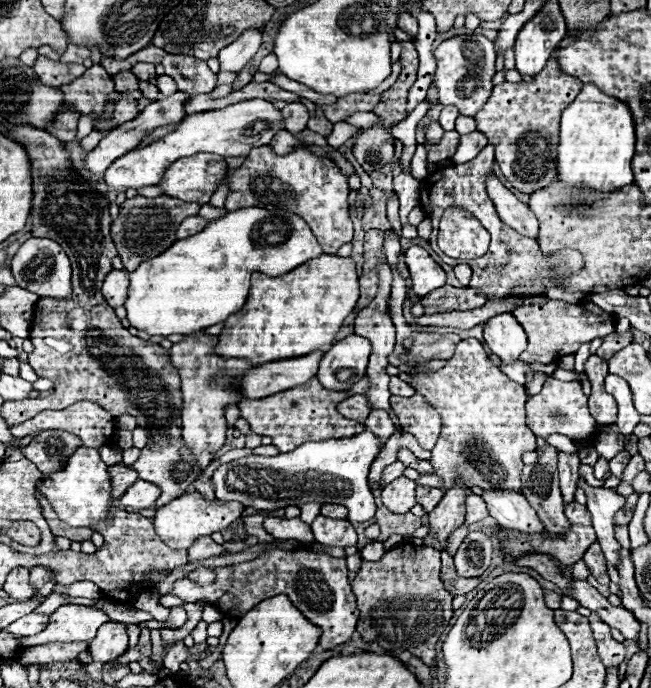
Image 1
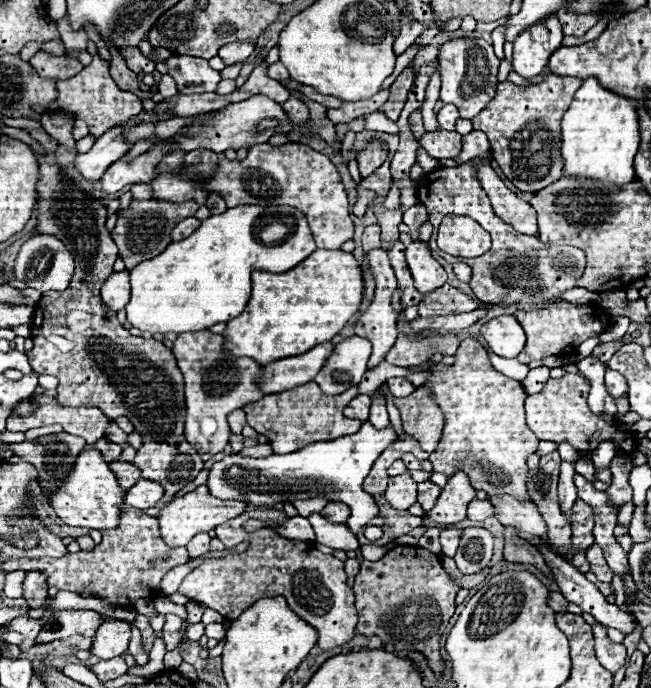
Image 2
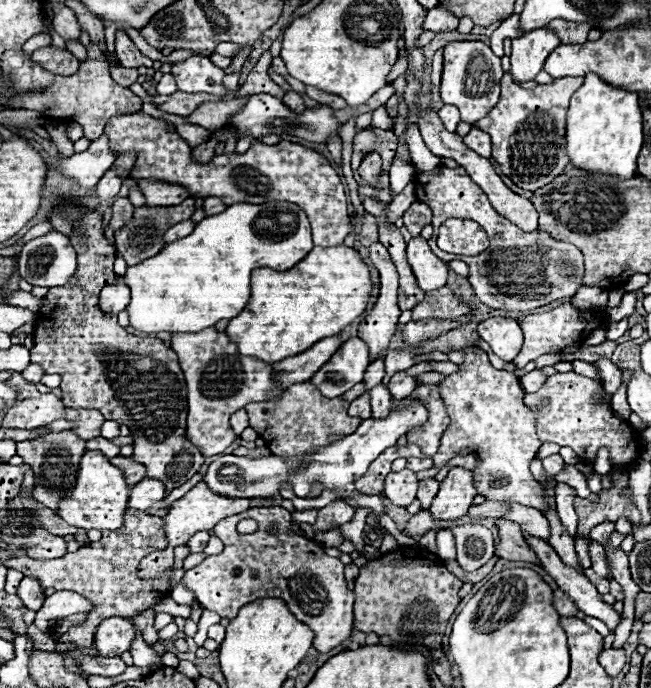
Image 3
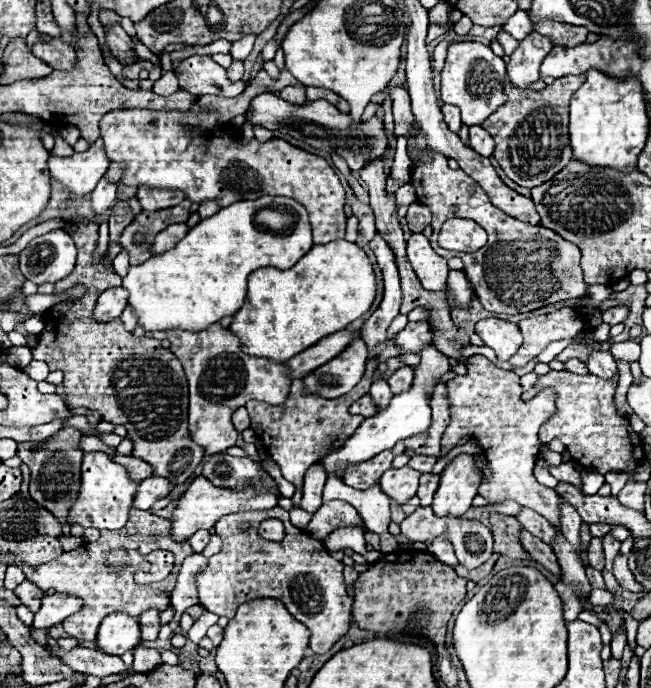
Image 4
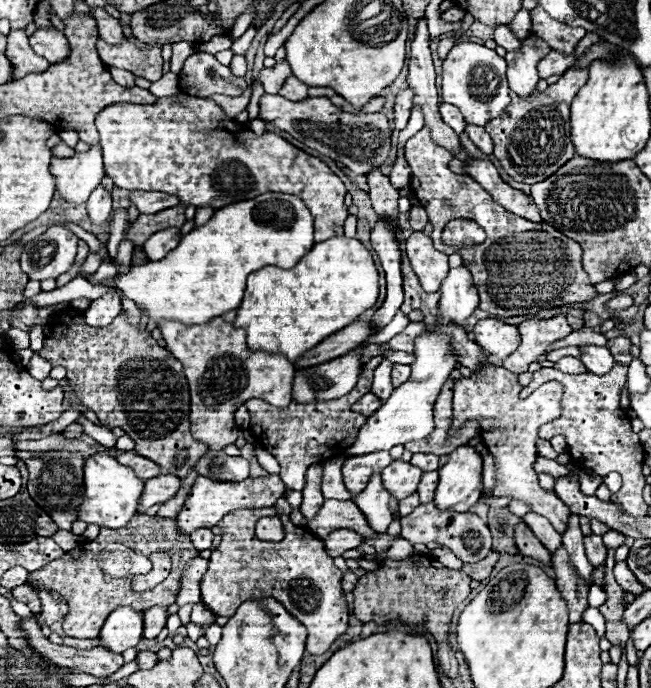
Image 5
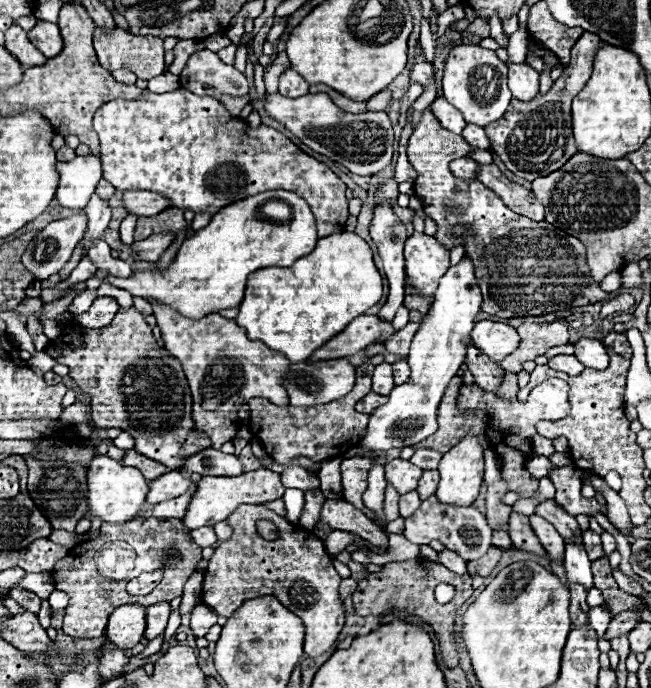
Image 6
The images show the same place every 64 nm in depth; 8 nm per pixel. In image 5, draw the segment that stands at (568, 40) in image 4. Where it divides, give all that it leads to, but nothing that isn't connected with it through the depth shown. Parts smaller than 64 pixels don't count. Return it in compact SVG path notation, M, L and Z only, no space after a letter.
M536 6L534 10L530 10L530 16L532 16L532 34L536 34L538 38L544 38L544 42L548 42L552 50L564 56L570 56L576 44L586 34L586 30L556 22L554 18L550 18L548 12L542 12L542 6Z

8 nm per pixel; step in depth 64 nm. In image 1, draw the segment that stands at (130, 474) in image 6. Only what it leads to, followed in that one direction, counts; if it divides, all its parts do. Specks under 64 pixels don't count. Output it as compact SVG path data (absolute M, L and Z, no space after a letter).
M80 446L76 454L72 454L64 470L54 472L48 478L40 478L36 482L36 488L48 498L54 512L68 526L92 528L96 524L106 524L112 518L110 508L114 506L114 498L110 488L110 474L108 474L108 466L102 462L100 452L96 448Z

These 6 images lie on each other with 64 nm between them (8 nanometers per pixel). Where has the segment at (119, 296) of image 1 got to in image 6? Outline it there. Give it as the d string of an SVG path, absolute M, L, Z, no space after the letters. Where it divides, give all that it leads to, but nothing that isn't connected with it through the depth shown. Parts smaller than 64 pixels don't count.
M108 296L96 298L88 312L75 316L75 323L84 328L102 328L102 326L108 326L114 320L118 308L120 306L116 304L114 298L108 298Z

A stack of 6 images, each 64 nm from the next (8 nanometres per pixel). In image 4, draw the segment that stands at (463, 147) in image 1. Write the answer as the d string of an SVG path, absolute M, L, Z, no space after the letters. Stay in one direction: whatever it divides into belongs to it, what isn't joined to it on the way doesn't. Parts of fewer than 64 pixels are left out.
M470 126L470 144L482 156L492 156L494 140L482 126Z

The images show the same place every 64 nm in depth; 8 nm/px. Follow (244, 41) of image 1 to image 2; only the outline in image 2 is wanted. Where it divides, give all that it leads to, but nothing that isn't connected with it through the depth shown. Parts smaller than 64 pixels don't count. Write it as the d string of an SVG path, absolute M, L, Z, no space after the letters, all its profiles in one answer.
M232 42L228 46L222 46L222 50L218 50L218 56L226 62L226 66L232 66L236 62L244 62L250 54L254 52L254 42Z

